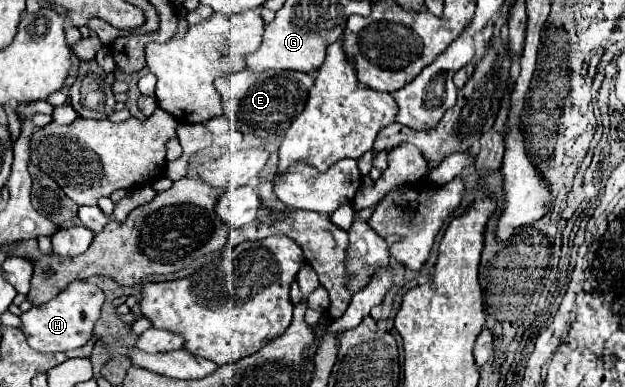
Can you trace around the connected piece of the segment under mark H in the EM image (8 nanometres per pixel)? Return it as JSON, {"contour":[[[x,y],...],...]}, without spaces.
{"contour":[[[74,281],[64,289],[60,295],[56,295],[52,301],[32,307],[30,311],[22,313],[22,331],[28,339],[28,345],[42,353],[58,353],[68,349],[78,349],[86,345],[92,337],[92,327],[96,319],[100,317],[100,309],[104,305],[104,293],[86,281]]]}

